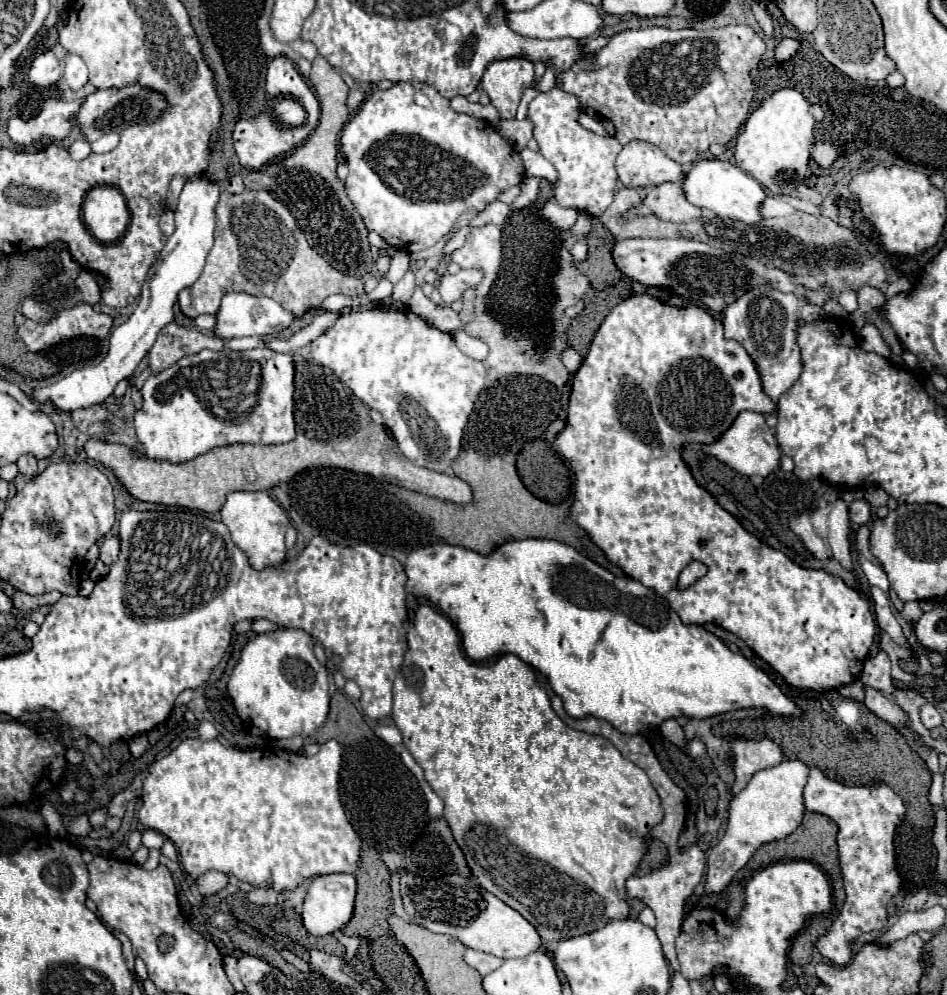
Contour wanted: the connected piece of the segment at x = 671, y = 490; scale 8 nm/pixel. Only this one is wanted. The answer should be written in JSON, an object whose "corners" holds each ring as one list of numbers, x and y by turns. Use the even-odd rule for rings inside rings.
{"corners":[[632,295,624,299,620,305,616,305,610,315,604,319,600,325,590,351,586,359,582,361,578,373,574,375,572,383,572,393,570,393,570,403,568,403,568,421,566,429,558,435,554,441,554,449,572,465,574,477,576,477,576,491,574,491,574,505,572,505,572,519,592,537,592,541,606,553,606,557,618,565,626,575,632,579,640,581,648,589,654,589,656,593,664,595,672,609,678,613,684,625,704,625,704,623,716,623,722,629,738,635,760,659,764,659,792,689,812,689,812,691,824,691,824,689,836,689,848,683,854,683,860,677,862,663,868,657,868,651,874,643,876,635,876,619,872,615,870,603,864,601,852,587,848,587,840,577,830,575,826,571,816,571,816,569,804,569,790,561,784,553,770,549,768,545,760,543,754,535,750,535,726,509,718,505,718,501,702,489,694,477,690,475,690,469,680,461,680,445,684,443,712,443,728,425,734,421,734,417,740,411,758,411,762,415,774,413,776,405,770,401,770,397,762,391,760,377,756,373,756,365,752,365,752,359,744,351,744,347,736,341,726,341,722,335,722,323,700,307,670,307,660,303,658,299,650,295],[690,561,700,561,708,567,708,573,698,579,694,585,688,589,680,591,676,589,676,579,680,571,690,563]]}

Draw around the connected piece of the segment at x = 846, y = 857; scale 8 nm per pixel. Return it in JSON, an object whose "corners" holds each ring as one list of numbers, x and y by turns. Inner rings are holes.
{"corners":[[810,769,808,783,804,787,804,805,806,811,822,813,838,825,838,863,846,899,836,921,822,937,818,937,816,949,824,959,842,967,852,957,852,941,856,937,884,929,888,903,902,889,902,877,896,869,894,855,894,831,902,821,904,803,886,783,844,785,830,779,820,769]]}

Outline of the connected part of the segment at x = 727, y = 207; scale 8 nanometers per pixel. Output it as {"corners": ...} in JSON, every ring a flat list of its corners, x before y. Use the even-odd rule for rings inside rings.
{"corners":[[700,159,700,161,696,161,684,173,680,187,684,191,684,197,692,205,696,205,700,209,710,209,718,217,736,219,736,221,742,221,746,225,754,225,754,223,760,221,758,207,766,197,760,183,752,175,740,171,738,167,734,167,728,161,720,161,720,159]]}

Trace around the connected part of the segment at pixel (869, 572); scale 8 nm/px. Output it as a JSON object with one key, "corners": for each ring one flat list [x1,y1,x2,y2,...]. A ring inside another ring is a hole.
{"corners":[[862,561,862,571,864,571,864,575,866,575,866,579,868,579,868,583,870,585,876,585,876,587,880,587,884,593,888,593,888,579,886,579,886,573,878,567,878,565,874,565,874,563,870,563,870,561]]}

